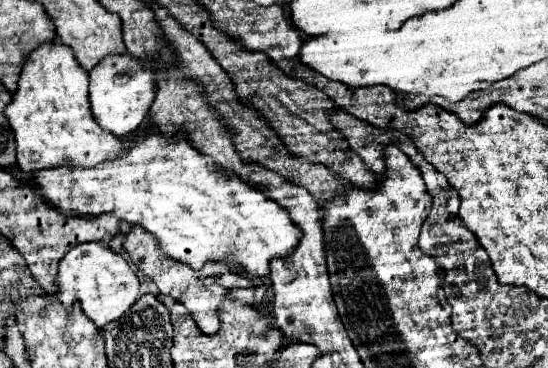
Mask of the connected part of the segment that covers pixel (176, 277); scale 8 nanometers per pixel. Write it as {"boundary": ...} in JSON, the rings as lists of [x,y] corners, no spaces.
{"boundary":[[[132,227],[130,229],[130,233],[124,239],[124,249],[130,255],[130,261],[158,285],[162,295],[170,295],[176,301],[180,301],[184,307],[188,307],[190,315],[194,317],[198,329],[204,335],[216,335],[218,333],[218,327],[220,327],[218,311],[220,311],[220,305],[222,305],[222,301],[225,299],[226,291],[236,288],[255,287],[256,303],[262,303],[266,293],[268,293],[264,281],[260,278],[249,279],[234,273],[226,263],[206,263],[200,271],[194,271],[192,267],[186,267],[184,263],[178,263],[178,261],[166,257],[160,251],[154,235],[150,235],[142,227]]]}

